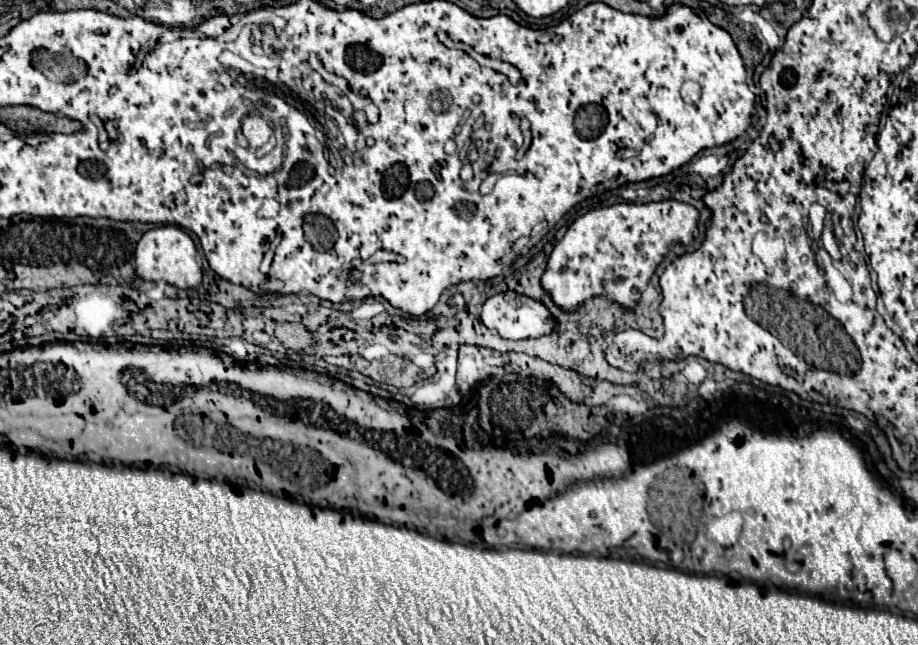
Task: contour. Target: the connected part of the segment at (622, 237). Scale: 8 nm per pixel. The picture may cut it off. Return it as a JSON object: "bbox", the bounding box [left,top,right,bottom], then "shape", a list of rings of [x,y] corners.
{"bbox":[541,201,697,309],"shape":[[[659,201],[659,203],[643,203],[643,205],[611,205],[605,209],[589,211],[579,217],[565,233],[565,237],[555,245],[553,253],[547,261],[547,271],[541,277],[543,289],[547,289],[557,305],[563,309],[577,309],[577,305],[593,295],[607,295],[623,307],[633,307],[641,293],[647,289],[651,275],[663,259],[669,243],[687,243],[693,241],[697,231],[697,209],[679,201]]]}

